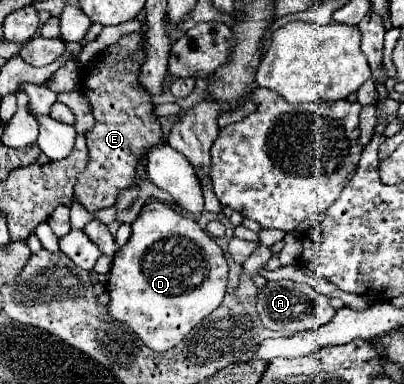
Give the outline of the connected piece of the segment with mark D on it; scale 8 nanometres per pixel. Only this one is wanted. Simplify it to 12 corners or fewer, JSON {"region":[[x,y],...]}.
{"region":[[150,200],[114,258],[108,314],[174,348],[220,306],[228,264]]}

